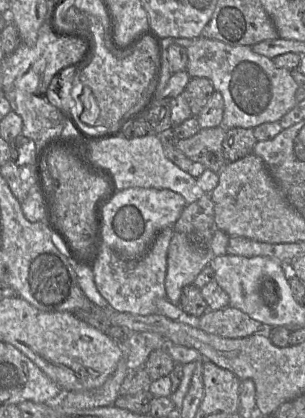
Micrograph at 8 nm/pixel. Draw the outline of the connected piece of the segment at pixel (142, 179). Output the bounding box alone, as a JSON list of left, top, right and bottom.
[71,134,205,205]

